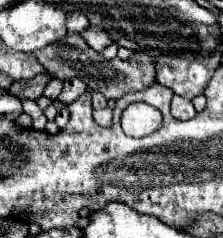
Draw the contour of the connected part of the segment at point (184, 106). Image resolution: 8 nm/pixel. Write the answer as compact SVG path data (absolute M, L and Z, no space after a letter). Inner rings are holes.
M173 96L171 100L171 114L177 118L177 120L189 120L195 116L195 106L191 100L187 98L181 98L181 96Z

